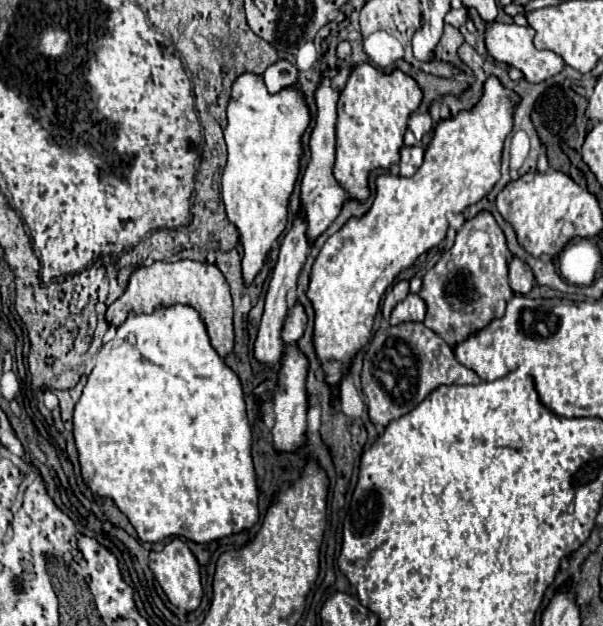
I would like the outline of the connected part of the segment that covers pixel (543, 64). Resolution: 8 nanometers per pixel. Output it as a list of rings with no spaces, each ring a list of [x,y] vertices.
[[[493,22],[487,26],[487,32],[485,32],[485,46],[487,46],[487,52],[499,60],[499,62],[505,62],[517,70],[521,70],[525,74],[525,78],[531,82],[531,84],[539,84],[555,74],[559,74],[565,66],[563,58],[557,56],[555,52],[549,52],[549,50],[537,50],[533,46],[533,36],[535,36],[535,30],[531,26],[517,26],[517,24],[501,24],[501,22]]]

